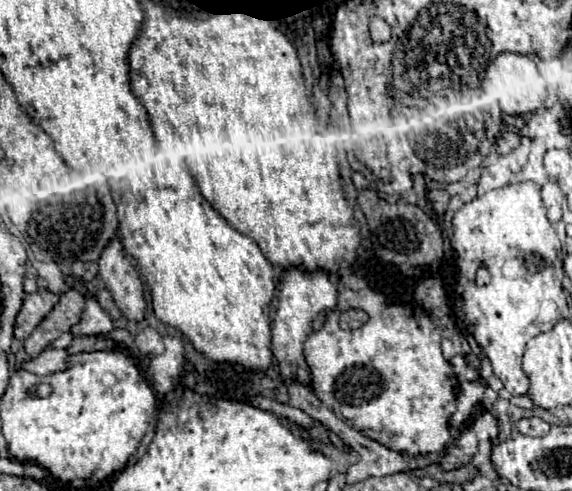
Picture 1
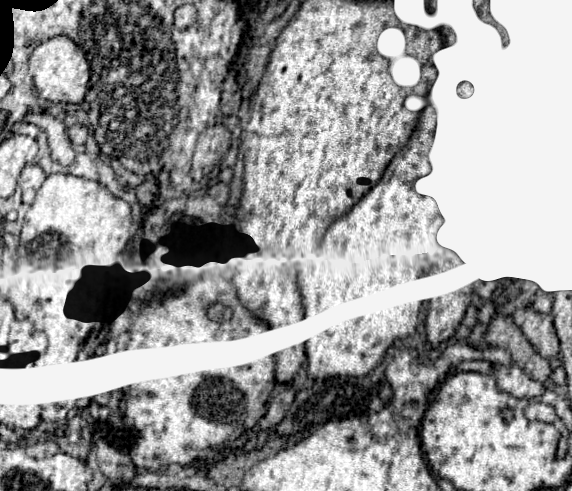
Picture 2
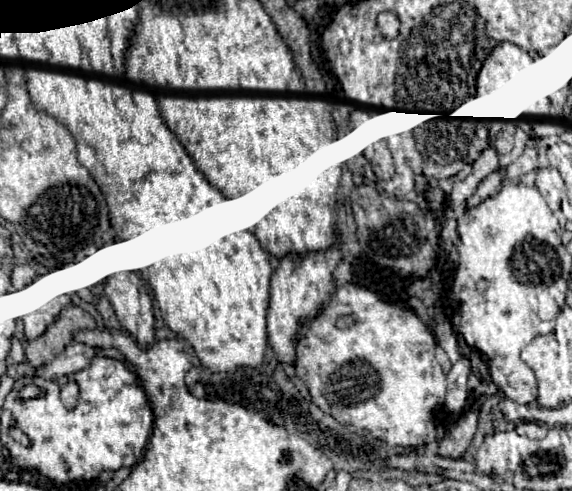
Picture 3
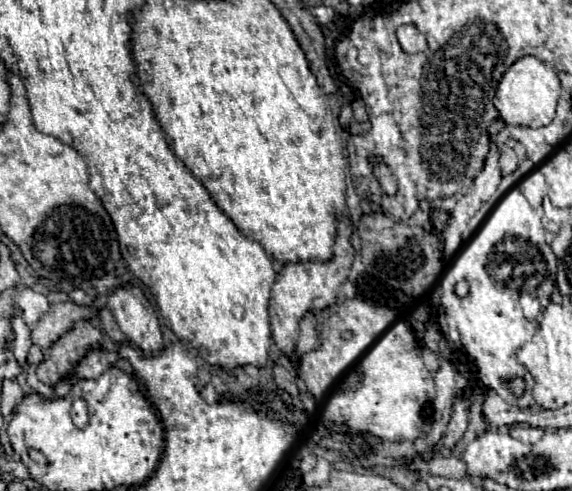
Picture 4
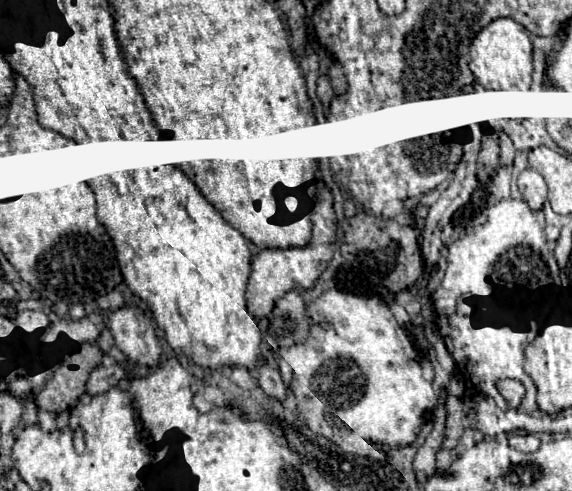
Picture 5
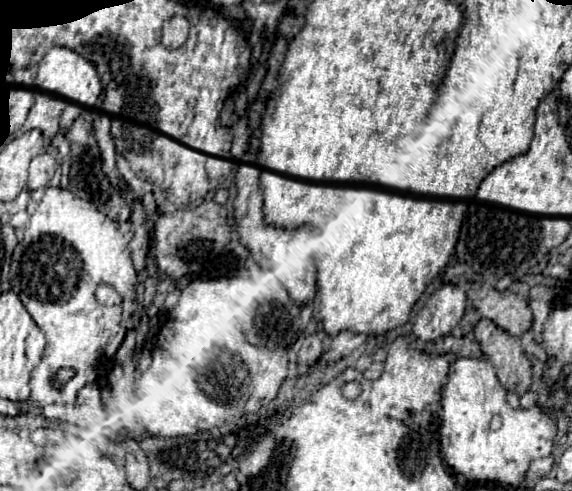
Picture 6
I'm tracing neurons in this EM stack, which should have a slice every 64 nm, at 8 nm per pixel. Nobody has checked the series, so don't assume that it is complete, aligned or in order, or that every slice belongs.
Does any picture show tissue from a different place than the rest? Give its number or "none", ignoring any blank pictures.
none

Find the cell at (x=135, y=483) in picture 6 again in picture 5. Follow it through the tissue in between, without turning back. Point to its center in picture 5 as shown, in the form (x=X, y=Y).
(x=424, y=464)

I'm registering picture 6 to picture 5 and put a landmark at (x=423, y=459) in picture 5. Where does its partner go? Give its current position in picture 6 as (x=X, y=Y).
(x=137, y=456)

